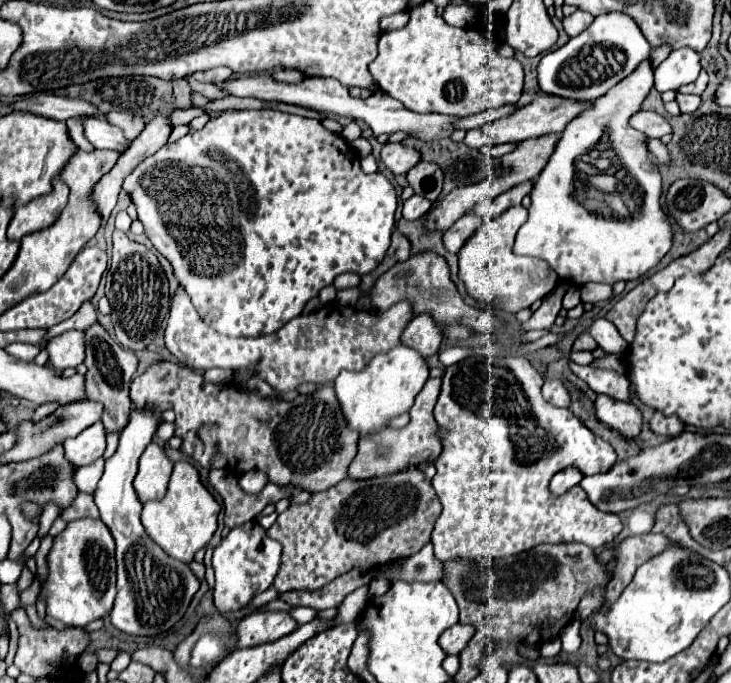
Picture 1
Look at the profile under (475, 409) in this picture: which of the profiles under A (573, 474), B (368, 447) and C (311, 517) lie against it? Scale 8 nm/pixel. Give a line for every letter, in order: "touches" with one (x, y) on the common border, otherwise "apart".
A: touches (571, 487)
B: touches (435, 404)
C: touches (440, 505)

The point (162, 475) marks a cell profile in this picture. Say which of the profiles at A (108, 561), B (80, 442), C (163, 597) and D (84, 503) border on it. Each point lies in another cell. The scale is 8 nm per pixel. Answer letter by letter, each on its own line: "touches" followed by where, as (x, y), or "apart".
A: apart
B: apart
C: touches (136, 474)
D: apart

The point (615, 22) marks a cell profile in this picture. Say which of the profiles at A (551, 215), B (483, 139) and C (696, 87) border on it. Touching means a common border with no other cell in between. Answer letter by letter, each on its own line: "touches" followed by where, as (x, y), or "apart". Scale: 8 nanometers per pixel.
A: touches (622, 79)
B: touches (569, 98)
C: apart

